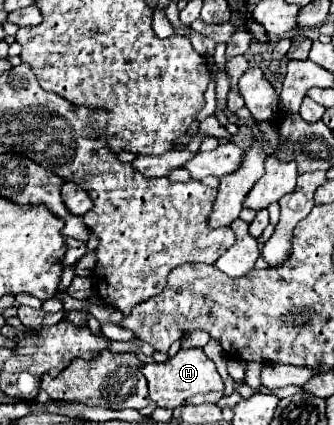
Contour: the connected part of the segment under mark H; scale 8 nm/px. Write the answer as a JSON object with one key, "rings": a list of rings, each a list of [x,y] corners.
{"rings":[[[181,349],[175,357],[167,359],[165,363],[141,365],[141,373],[145,375],[149,383],[151,401],[157,403],[159,407],[175,409],[175,407],[185,405],[185,401],[193,395],[209,393],[209,391],[223,391],[221,375],[217,373],[215,363],[203,353],[203,349]]]}

